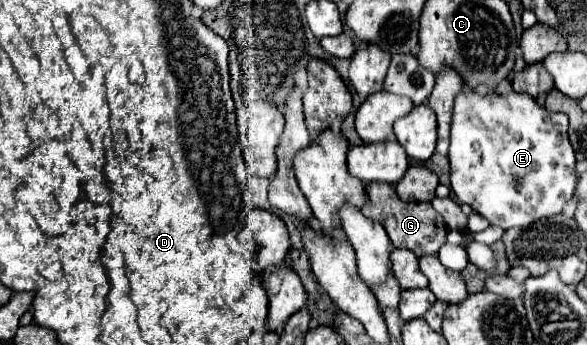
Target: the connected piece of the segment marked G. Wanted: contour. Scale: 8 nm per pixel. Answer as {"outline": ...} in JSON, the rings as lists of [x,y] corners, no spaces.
{"outline":[[[369,182],[365,186],[367,192],[367,204],[361,208],[361,212],[383,224],[385,232],[391,238],[391,244],[395,248],[407,248],[411,250],[415,256],[423,256],[423,254],[437,254],[439,248],[445,244],[445,236],[447,236],[447,226],[443,222],[443,218],[433,210],[433,206],[429,202],[423,204],[411,204],[411,202],[403,202],[393,186],[385,184],[385,182]]]}

